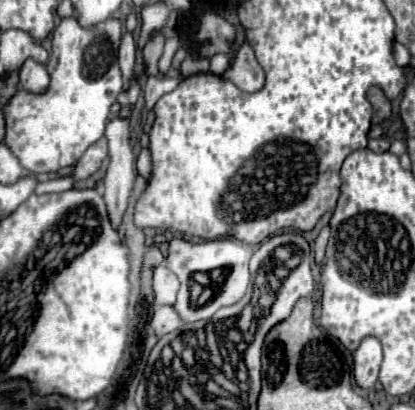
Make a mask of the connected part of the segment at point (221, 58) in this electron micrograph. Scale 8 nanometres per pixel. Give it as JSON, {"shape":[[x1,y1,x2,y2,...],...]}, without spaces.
{"shape":[[216,53,216,55,210,59,210,73,222,75,226,69,228,69,228,55]]}

